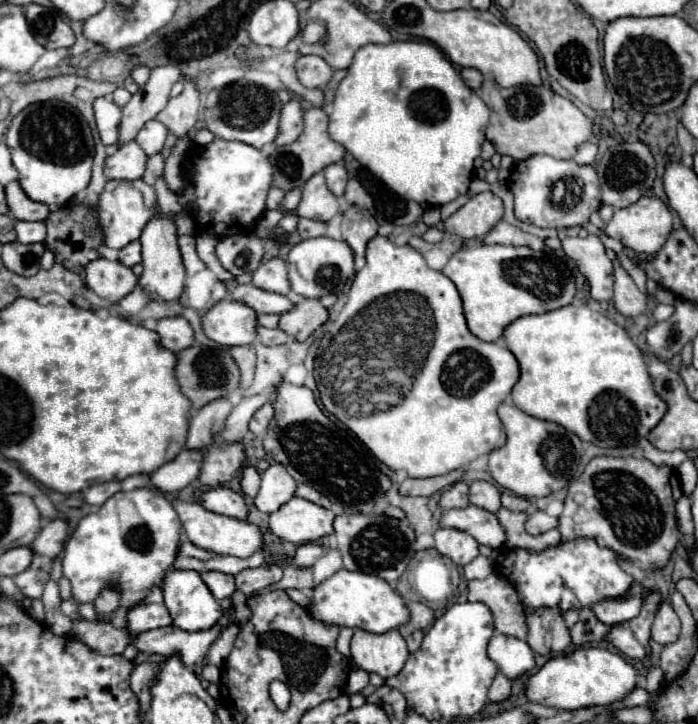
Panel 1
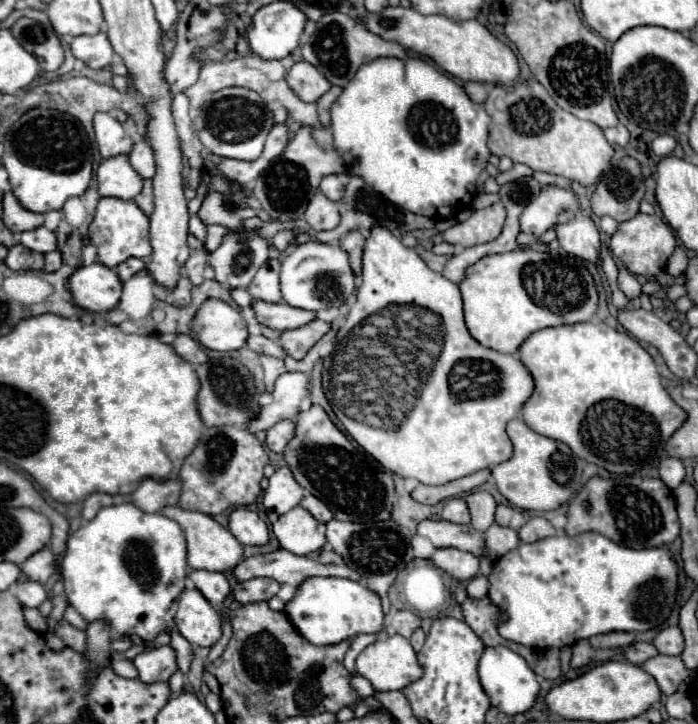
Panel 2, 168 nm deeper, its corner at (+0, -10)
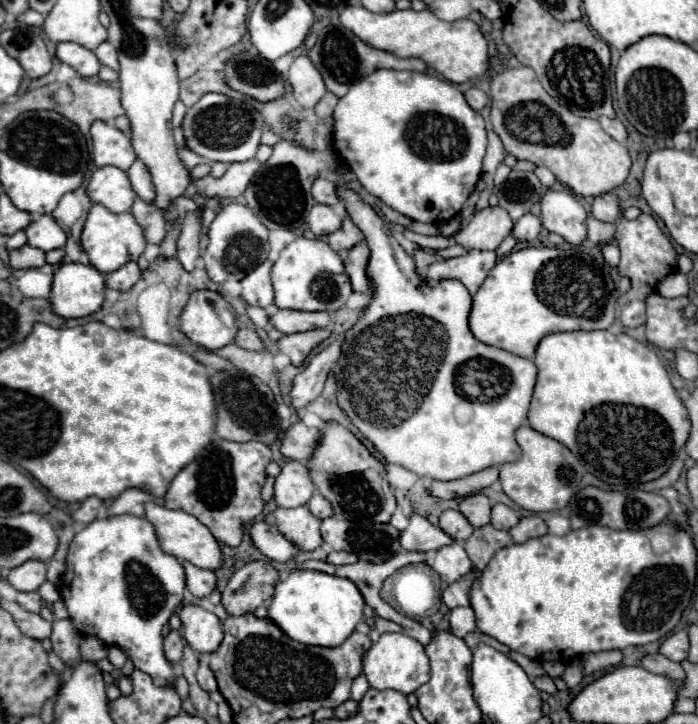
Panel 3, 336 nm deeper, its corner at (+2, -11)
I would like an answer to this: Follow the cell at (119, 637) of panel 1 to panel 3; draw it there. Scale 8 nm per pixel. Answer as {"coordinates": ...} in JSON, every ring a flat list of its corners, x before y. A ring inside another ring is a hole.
{"coordinates":[[2,600,4,608,8,608,8,612,12,612,12,618,16,620,18,628,26,634,32,636,34,640,44,640,52,634,52,622,46,622,40,614,28,612,24,608,20,608,16,602,6,602]]}

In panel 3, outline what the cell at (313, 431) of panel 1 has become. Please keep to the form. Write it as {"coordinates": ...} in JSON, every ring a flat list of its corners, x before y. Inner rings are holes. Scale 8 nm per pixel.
{"coordinates":[[330,420,320,430,320,440,308,460,308,472,316,490,332,502,334,514,350,522,368,520,368,522,390,522,390,516,396,508,394,494,386,482,386,470,380,460,376,460,362,442,356,440,338,422]]}

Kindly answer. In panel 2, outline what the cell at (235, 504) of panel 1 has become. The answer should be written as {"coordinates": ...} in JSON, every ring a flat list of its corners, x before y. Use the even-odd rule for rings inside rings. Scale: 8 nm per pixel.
{"coordinates":[[246,507,232,511,230,531,242,545,266,545,270,541,268,525]]}

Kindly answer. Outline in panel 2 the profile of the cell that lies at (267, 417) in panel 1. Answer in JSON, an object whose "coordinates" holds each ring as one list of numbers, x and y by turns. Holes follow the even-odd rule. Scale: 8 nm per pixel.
{"coordinates":[[280,421,274,427,268,429,266,433,266,445,274,451,274,453,282,453,286,449,286,443,290,443,290,439,294,437,296,431,296,423,294,421]]}

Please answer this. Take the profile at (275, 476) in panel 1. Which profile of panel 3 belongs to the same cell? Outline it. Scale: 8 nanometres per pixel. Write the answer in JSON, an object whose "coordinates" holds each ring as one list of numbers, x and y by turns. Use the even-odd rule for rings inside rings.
{"coordinates":[[286,462,282,466,282,472,276,476,276,482,274,482,274,502,282,508,296,508,296,506,302,506,310,500,314,492,314,484,312,480,308,478,308,468,304,462]]}

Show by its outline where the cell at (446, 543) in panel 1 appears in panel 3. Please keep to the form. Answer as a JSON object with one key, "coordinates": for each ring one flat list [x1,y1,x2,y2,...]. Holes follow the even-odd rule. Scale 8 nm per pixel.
{"coordinates":[[454,542,448,548,440,548,434,556,434,564,432,564,434,572,438,572,438,576,446,582,452,584,456,582,460,576,468,574,474,566,466,554,466,550,462,548,462,544]]}

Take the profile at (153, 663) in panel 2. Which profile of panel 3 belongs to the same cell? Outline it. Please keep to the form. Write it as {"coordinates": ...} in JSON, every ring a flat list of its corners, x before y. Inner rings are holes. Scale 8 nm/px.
{"coordinates":[[170,632,166,638,164,638,164,656,168,662,172,664,178,664,180,658,182,658,182,636,178,632]]}

